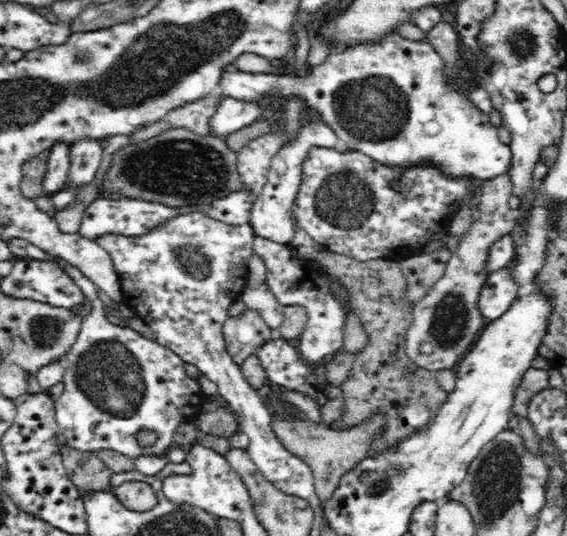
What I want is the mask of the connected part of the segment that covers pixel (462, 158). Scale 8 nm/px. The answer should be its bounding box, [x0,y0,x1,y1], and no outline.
[219,31,512,180]

